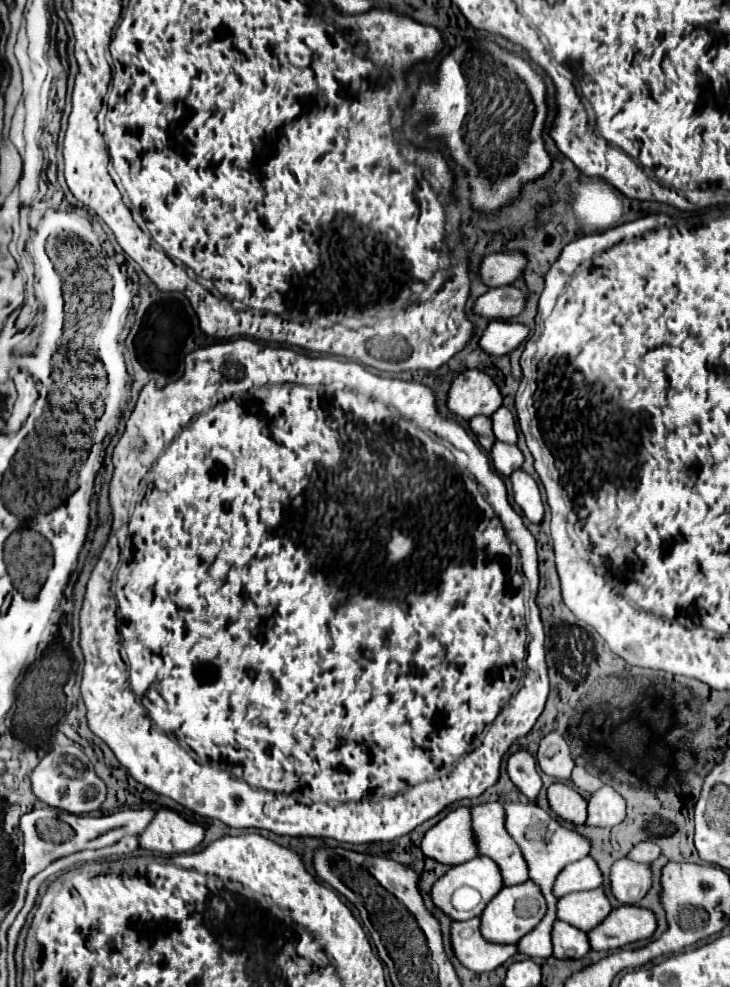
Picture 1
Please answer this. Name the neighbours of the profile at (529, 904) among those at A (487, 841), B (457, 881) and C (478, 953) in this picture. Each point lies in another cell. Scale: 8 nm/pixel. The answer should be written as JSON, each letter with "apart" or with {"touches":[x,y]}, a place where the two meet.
{"A":{"touches":[515,884]},"B":{"touches":[490,900]},"C":{"touches":[486,940]}}

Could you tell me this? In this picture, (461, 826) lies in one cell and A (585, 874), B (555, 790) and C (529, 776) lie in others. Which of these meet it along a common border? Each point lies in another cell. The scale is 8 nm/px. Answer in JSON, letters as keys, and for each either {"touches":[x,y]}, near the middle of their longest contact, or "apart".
{"A":"apart","B":"apart","C":"apart"}

